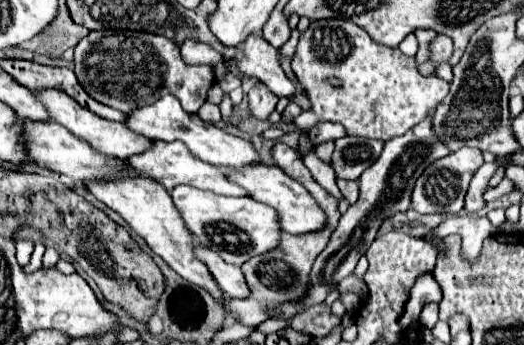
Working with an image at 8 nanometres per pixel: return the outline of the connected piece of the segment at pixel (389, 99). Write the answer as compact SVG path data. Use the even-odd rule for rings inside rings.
M345 19L311 21L311 25L303 31L299 39L295 55L291 57L291 69L299 79L299 83L303 85L303 89L307 91L307 97L313 105L313 111L295 117L293 125L297 125L299 129L309 129L319 121L333 121L333 123L341 123L349 135L361 135L361 137L381 139L381 141L399 137L407 133L411 127L415 127L417 123L421 123L431 111L435 111L435 107L445 99L449 91L447 81L437 77L421 77L417 71L415 57L403 55L397 47L385 47L383 43L373 41L365 29ZM327 77L339 77L343 81L343 87L335 89L327 85L325 83Z

